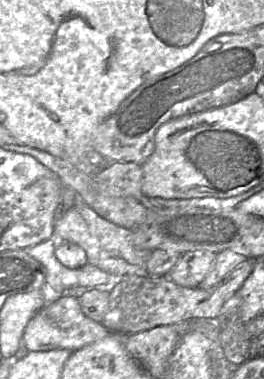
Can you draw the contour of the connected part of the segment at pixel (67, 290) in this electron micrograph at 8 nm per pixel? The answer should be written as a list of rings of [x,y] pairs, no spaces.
[[[51,237],[47,241],[28,249],[28,254],[37,260],[45,269],[45,294],[47,296],[68,294],[76,295],[79,299],[83,291],[112,281],[113,278],[109,273],[89,263],[77,269],[70,269],[63,266],[55,256],[57,242],[57,238]]]

